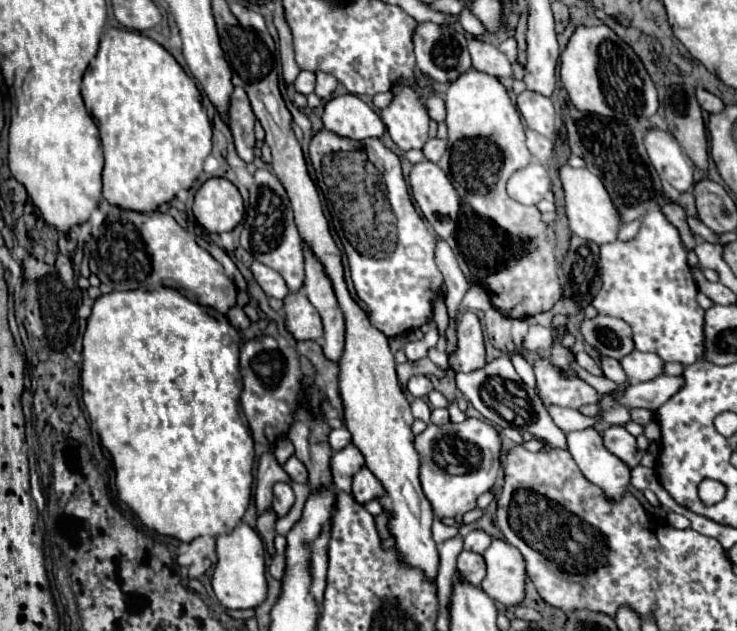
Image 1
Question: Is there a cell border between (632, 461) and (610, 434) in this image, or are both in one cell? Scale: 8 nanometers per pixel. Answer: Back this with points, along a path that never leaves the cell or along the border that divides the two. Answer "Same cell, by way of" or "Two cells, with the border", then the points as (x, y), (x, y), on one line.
Same cell, by way of (625, 437)

